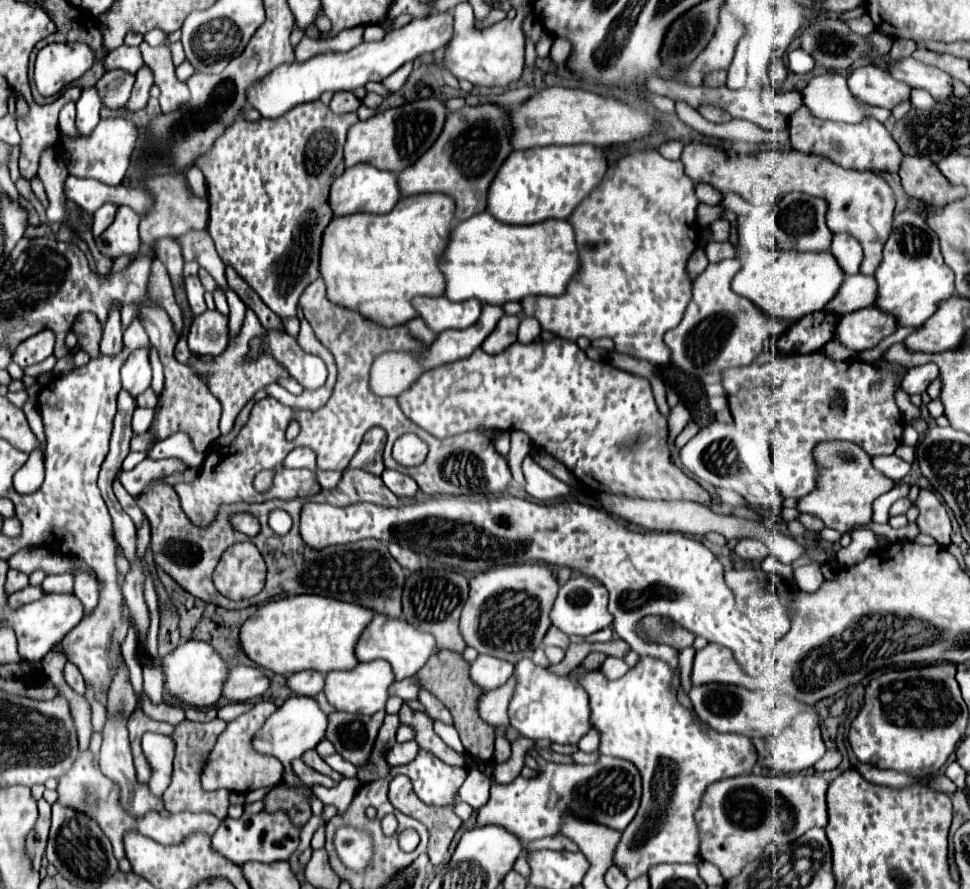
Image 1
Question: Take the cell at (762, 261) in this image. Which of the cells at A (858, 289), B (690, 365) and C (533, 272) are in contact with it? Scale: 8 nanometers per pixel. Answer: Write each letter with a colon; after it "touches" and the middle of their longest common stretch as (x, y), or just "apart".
A: touches (836, 294)
B: touches (753, 302)
C: apart

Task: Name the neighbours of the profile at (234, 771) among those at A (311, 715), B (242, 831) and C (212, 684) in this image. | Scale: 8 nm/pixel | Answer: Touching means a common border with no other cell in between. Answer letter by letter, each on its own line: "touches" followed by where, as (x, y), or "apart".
A: touches (262, 752)
B: apart
C: apart

